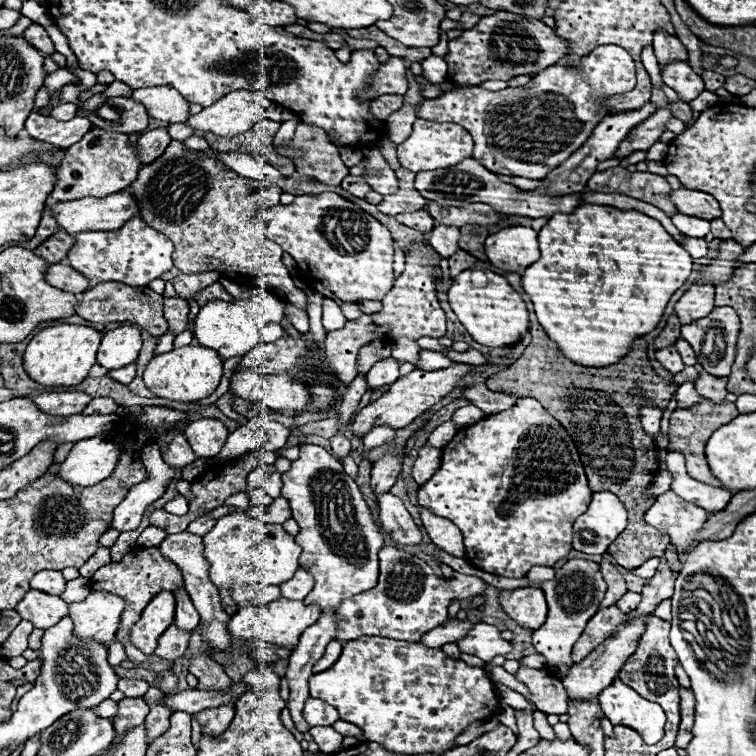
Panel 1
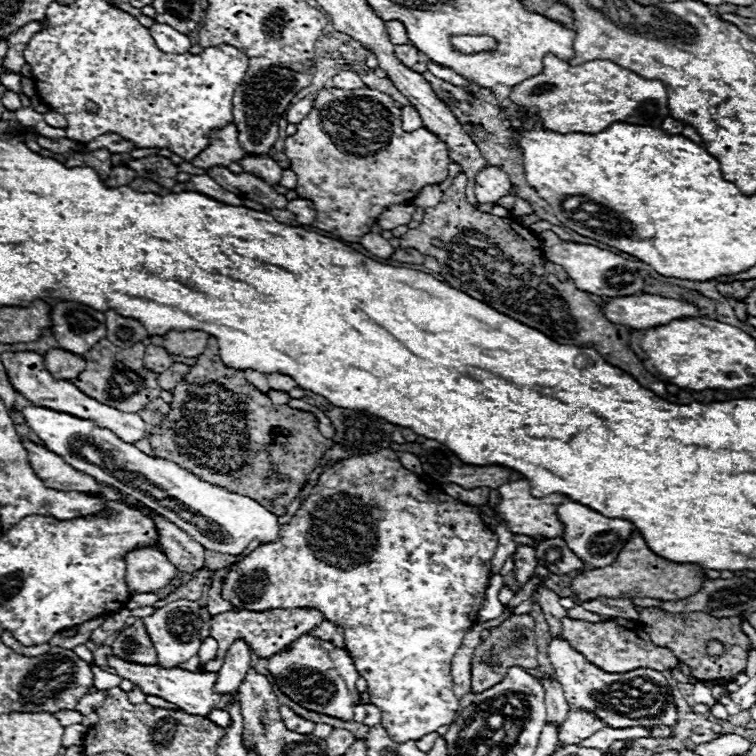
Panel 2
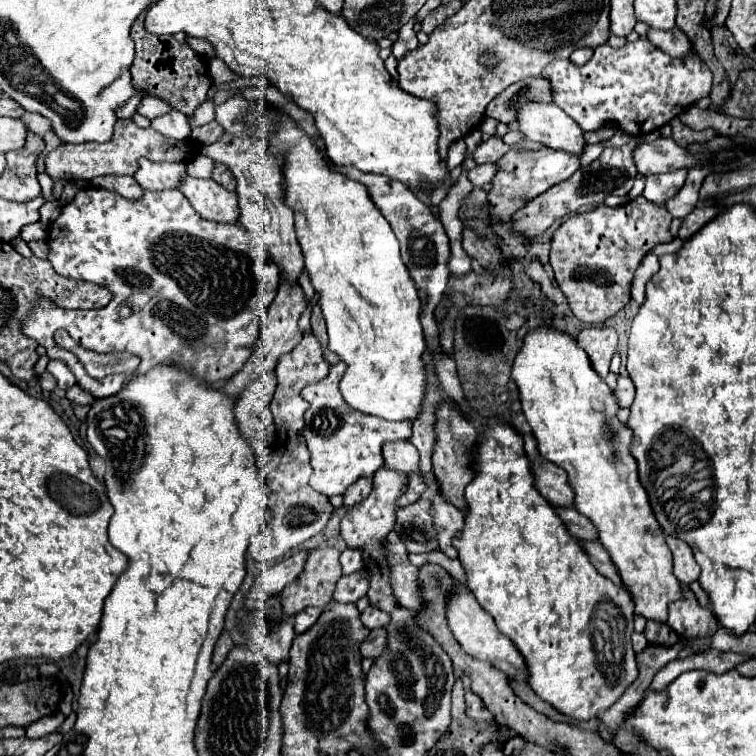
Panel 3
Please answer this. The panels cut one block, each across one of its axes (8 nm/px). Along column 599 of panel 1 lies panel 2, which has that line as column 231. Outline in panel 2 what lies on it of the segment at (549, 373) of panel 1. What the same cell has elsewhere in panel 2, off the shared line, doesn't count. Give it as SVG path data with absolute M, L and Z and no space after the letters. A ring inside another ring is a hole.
M214 336L208 338L204 354L196 360L194 366L190 366L190 372L172 390L170 412L152 428L148 440L156 456L176 460L176 464L188 468L188 472L192 472L194 476L200 476L200 480L220 484L222 488L240 492L242 496L260 502L276 516L282 516L286 512L286 506L296 498L302 482L318 466L322 454L332 446L332 440L324 438L318 432L314 416L310 412L294 410L286 404L272 404L266 394L256 390L244 378L242 370L224 366Z

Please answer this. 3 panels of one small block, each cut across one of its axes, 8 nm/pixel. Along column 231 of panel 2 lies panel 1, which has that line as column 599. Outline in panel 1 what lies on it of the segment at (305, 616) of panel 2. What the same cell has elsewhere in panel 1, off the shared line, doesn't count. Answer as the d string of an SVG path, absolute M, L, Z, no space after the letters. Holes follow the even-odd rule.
M616 606L598 610L588 620L584 632L576 640L576 644L572 648L572 660L574 662L584 660L592 652L592 648L598 648L598 644L602 644L608 638L608 634L614 634L616 628L620 624L624 624L628 618L630 618L630 614L622 614Z

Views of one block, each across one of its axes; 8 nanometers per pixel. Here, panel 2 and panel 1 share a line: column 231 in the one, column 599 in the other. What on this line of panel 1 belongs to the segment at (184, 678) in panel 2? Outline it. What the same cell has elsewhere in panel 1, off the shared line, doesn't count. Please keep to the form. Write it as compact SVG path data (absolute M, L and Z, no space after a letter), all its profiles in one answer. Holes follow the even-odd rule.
M616 678L598 696L598 702L604 716L612 724L634 728L646 740L646 744L656 744L664 736L666 714L662 712L660 704L642 698L620 678Z

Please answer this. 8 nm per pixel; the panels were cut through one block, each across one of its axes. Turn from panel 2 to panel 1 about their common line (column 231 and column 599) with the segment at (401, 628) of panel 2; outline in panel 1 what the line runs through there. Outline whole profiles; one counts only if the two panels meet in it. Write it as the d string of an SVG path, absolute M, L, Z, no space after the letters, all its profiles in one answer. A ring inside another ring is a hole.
M568 560L562 568L556 570L554 580L542 584L542 590L548 600L548 618L542 628L532 632L532 646L536 652L548 658L548 669L552 673L559 673L560 678L566 677L566 672L574 664L570 658L572 646L582 634L590 616L598 612L598 604L604 598L606 582L602 580L600 566L590 560Z

